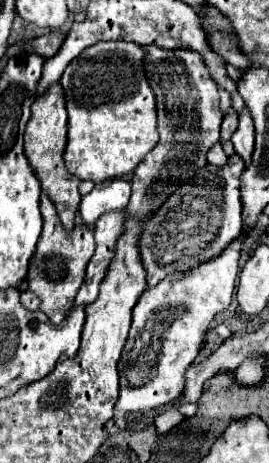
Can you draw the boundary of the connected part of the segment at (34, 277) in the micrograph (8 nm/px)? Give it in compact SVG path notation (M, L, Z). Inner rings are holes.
M42 194L42 198L40 198L40 212L42 212L44 228L42 228L42 234L40 234L40 240L36 246L36 254L32 256L32 262L30 262L28 286L40 298L40 310L54 324L58 324L60 320L64 320L64 314L68 314L70 306L74 304L76 290L84 282L86 266L94 254L96 244L94 244L92 226L82 224L82 226L76 226L72 234L66 234L60 224L54 204L50 202L50 198L46 194Z

